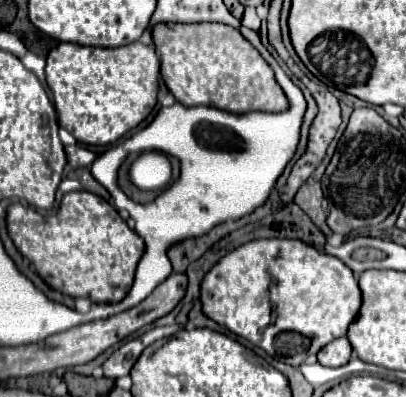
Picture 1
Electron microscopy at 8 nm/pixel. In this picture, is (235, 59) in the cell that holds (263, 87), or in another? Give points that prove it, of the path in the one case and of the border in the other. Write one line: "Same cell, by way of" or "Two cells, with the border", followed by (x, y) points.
Same cell, by way of (256, 68)

